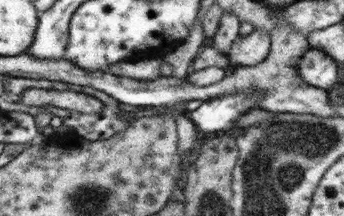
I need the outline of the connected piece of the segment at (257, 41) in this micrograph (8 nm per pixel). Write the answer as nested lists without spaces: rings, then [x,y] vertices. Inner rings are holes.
[[[254,29],[248,36],[236,39],[226,55],[237,66],[251,67],[268,56],[270,47],[271,36],[264,30]]]

